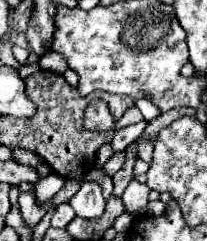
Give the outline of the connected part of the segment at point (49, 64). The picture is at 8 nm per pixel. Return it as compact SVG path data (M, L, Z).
M49 50L44 54L38 64L40 64L40 68L42 68L42 64L44 64L46 70L52 70L52 72L58 72L58 74L64 74L64 72L68 70L68 64L65 58L54 50Z

